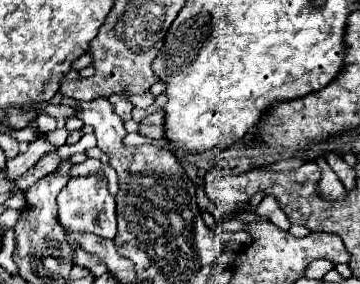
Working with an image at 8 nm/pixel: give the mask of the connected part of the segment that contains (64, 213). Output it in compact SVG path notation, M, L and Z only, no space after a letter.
M99 175L89 177L73 177L67 187L57 195L59 203L59 223L69 231L87 231L105 239L113 239L117 233L115 219L115 203L113 195L107 191L107 181Z

